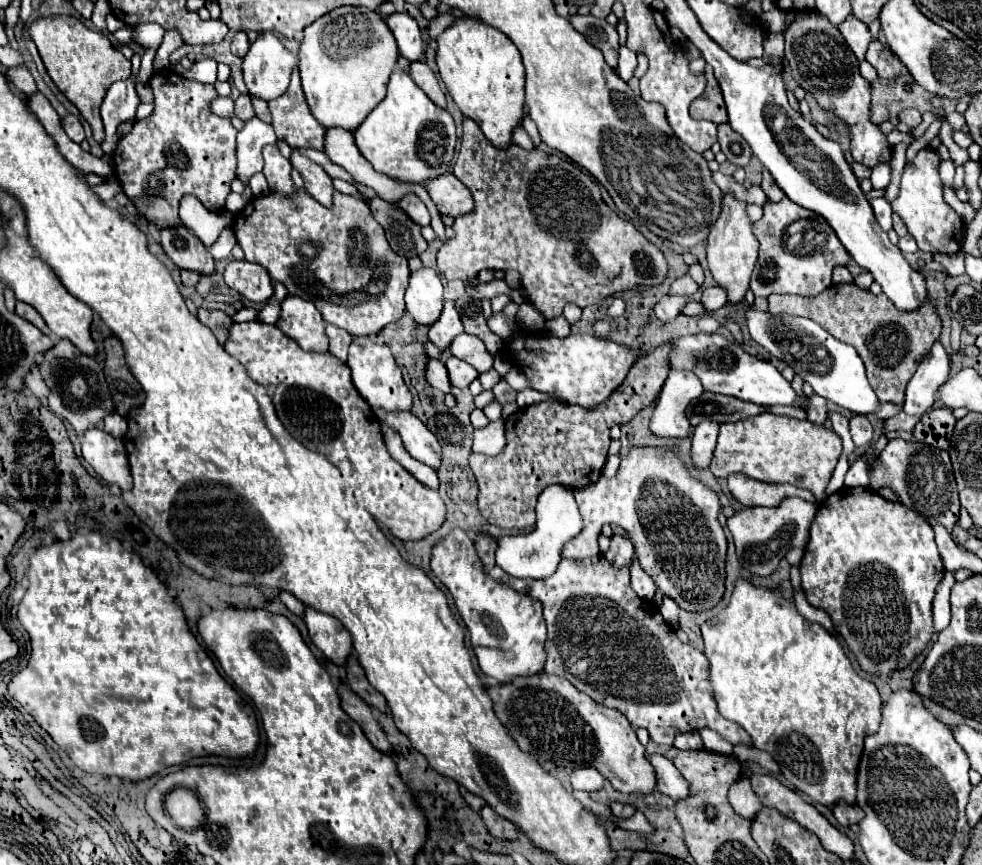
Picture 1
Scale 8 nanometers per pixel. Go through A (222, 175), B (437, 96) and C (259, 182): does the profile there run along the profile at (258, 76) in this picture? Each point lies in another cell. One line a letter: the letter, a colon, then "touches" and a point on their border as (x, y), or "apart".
A: apart
B: apart
C: apart

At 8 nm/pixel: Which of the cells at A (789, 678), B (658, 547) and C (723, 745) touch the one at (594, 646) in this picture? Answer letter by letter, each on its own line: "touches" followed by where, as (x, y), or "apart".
A: touches (716, 701)
B: touches (581, 559)
C: touches (718, 732)

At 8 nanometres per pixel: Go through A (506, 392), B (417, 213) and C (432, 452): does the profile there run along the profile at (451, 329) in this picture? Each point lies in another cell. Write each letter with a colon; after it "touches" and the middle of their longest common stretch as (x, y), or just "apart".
A: apart
B: apart
C: apart

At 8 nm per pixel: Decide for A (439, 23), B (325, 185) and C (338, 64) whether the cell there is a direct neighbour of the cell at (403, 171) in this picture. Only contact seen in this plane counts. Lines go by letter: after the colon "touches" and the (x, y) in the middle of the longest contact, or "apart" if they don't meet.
A: apart
B: apart
C: touches (379, 102)

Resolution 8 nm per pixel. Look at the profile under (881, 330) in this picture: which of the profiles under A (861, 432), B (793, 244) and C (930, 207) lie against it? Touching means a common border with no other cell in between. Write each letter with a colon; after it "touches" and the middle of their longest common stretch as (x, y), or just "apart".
A: apart
B: touches (799, 295)
C: apart

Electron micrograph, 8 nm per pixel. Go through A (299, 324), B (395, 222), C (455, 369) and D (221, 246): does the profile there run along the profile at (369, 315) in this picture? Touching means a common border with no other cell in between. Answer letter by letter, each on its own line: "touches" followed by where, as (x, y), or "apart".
A: touches (313, 303)
B: touches (384, 233)
C: apart
D: touches (234, 235)

